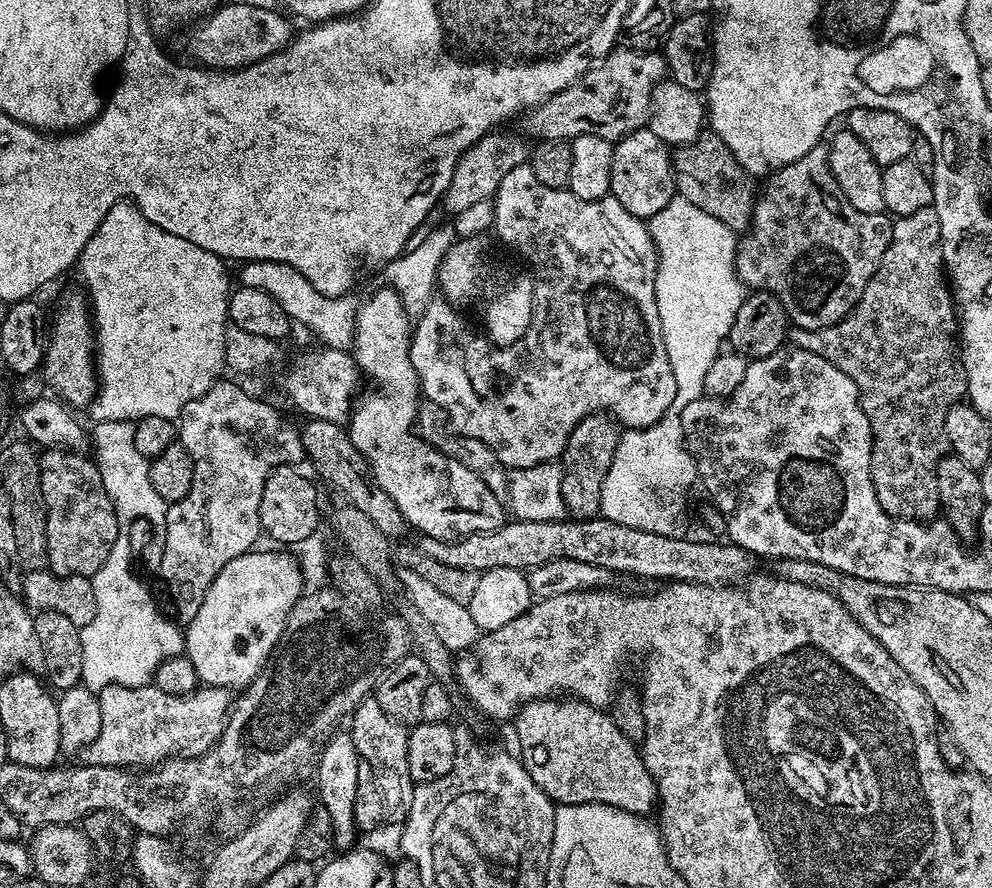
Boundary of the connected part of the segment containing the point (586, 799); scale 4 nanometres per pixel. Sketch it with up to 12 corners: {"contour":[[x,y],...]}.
{"contour":[[522,704],[518,755],[557,805],[647,817],[656,783],[603,707]]}

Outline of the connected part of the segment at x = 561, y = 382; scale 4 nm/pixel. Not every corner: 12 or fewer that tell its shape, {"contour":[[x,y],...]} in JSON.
{"contour":[[514,166],[526,334],[415,317],[420,391],[509,470],[673,411],[656,243]]}

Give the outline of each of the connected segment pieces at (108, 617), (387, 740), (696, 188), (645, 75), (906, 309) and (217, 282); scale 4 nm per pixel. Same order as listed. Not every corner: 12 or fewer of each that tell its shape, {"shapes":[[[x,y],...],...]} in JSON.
{"shapes":[[[118,536],[90,578],[98,614],[80,629],[82,682],[151,685],[184,652]],[[374,696],[348,731],[383,792],[387,825],[403,825],[416,785],[409,729]],[[705,131],[672,158],[679,199],[731,232],[752,223],[758,188]],[[617,46],[523,113],[523,131],[615,142],[647,125],[659,51]],[[935,208],[795,347],[854,382],[882,510],[931,522],[968,375]],[[131,202],[78,261],[92,420],[176,420],[225,371],[225,261]]]}

